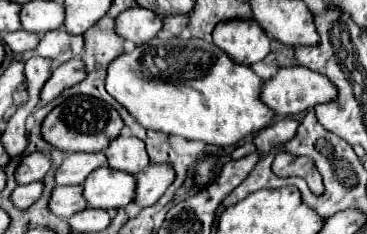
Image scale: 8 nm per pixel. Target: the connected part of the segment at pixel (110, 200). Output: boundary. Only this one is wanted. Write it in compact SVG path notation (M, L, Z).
M108 166L96 168L84 182L84 198L92 208L124 208L134 202L136 178Z

